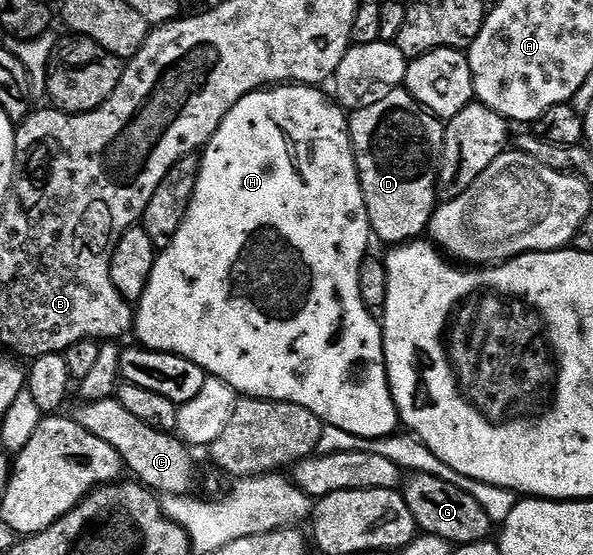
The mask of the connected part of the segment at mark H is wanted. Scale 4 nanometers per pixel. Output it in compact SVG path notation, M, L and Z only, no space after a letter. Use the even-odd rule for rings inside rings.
M282 83L277 87L263 87L253 93L244 95L244 99L240 99L240 103L236 103L236 107L232 107L228 111L228 115L224 115L220 127L214 132L210 142L201 150L198 178L196 179L196 191L190 201L188 211L180 223L180 231L176 231L174 238L155 256L152 275L148 279L148 287L144 291L142 298L136 303L132 333L133 336L138 336L137 344L139 346L155 349L161 353L175 353L184 359L188 359L192 363L196 363L207 375L219 377L224 383L231 385L235 394L245 395L247 398L257 399L259 401L283 401L284 403L299 405L308 411L312 411L327 426L330 425L340 428L342 431L348 431L349 435L365 438L388 437L399 428L400 418L398 408L394 406L394 397L390 393L390 381L386 378L386 356L384 355L384 347L382 346L382 326L379 318L375 314L370 313L368 307L364 307L364 299L360 295L360 267L362 266L363 259L368 255L369 249L366 248L369 247L370 241L372 242L370 216L366 210L364 191L358 178L358 164L354 158L354 145L350 141L350 122L347 114L331 98L330 102L321 93L322 91L318 87L299 85L297 83Z

